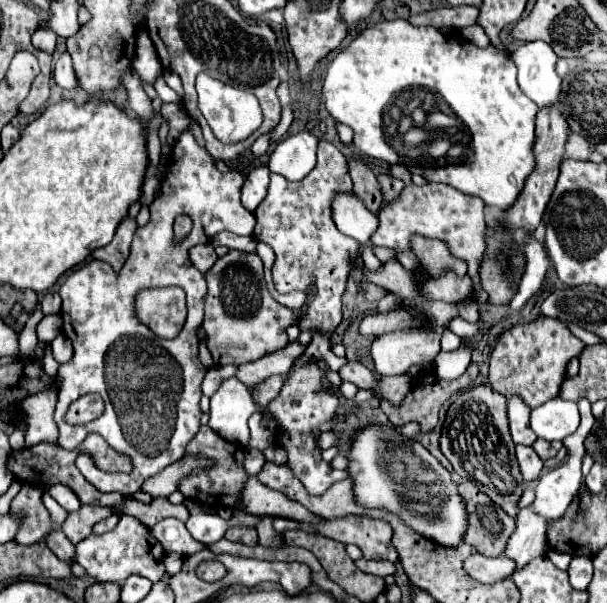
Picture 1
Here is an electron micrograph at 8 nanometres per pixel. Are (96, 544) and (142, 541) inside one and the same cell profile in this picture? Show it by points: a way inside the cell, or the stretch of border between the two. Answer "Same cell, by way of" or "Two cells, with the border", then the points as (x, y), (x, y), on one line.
Same cell, by way of (141, 540)

